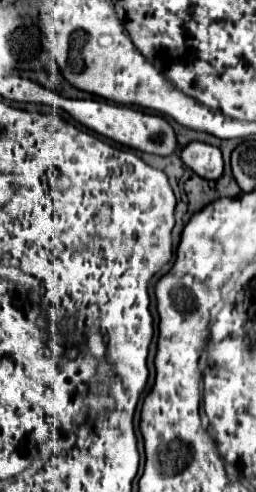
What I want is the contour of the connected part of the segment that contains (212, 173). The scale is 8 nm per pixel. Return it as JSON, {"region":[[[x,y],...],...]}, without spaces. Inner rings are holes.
{"region":[[[193,141],[181,151],[181,159],[203,179],[219,179],[223,173],[221,151],[213,145]]]}

